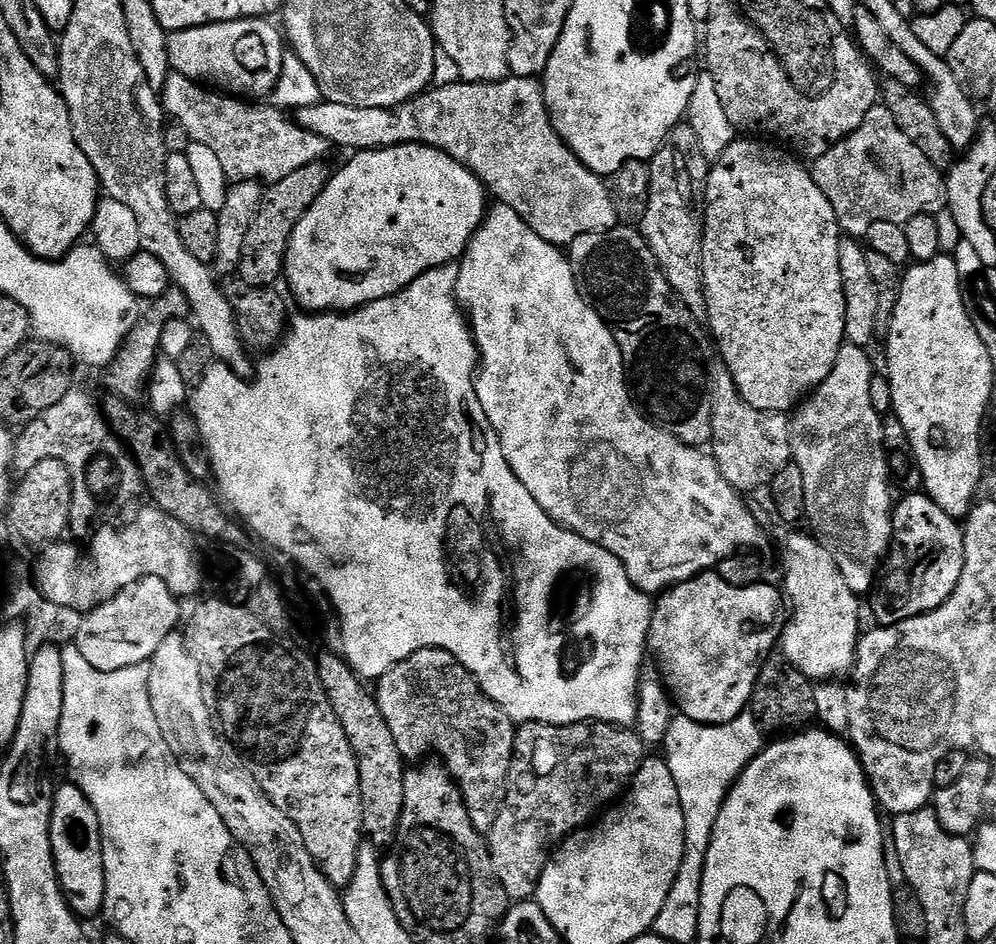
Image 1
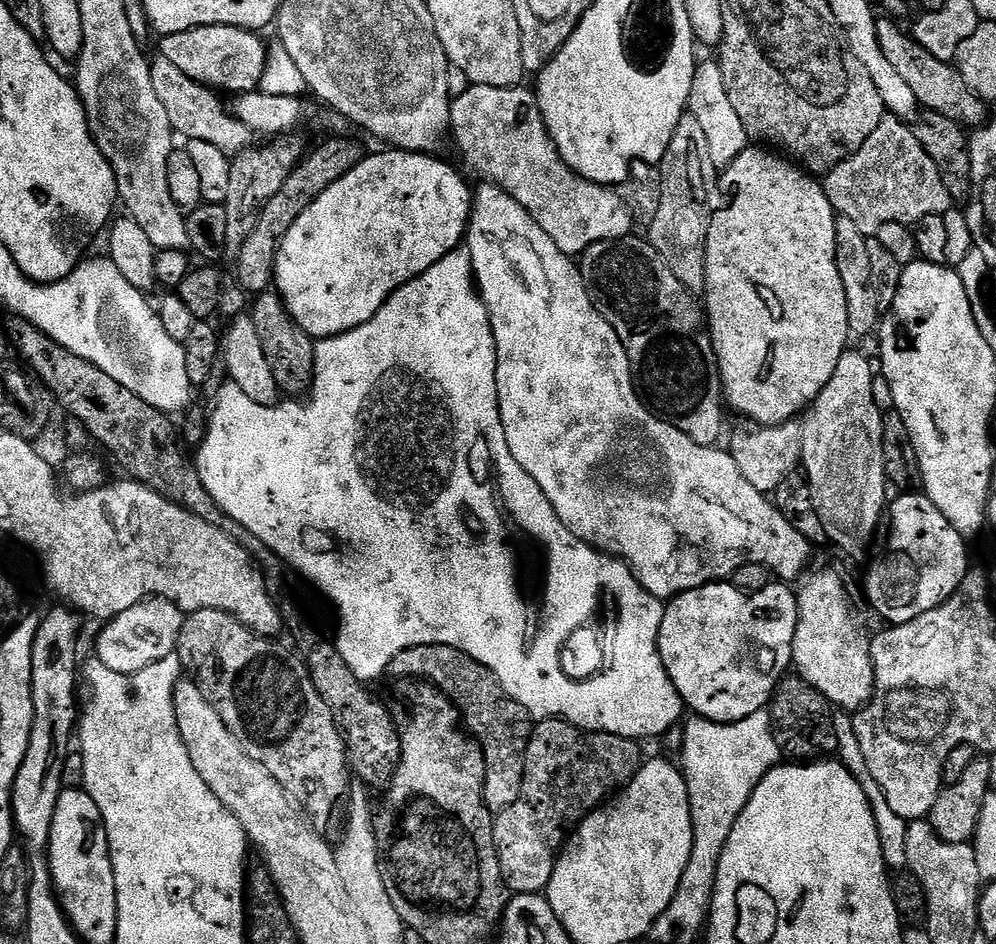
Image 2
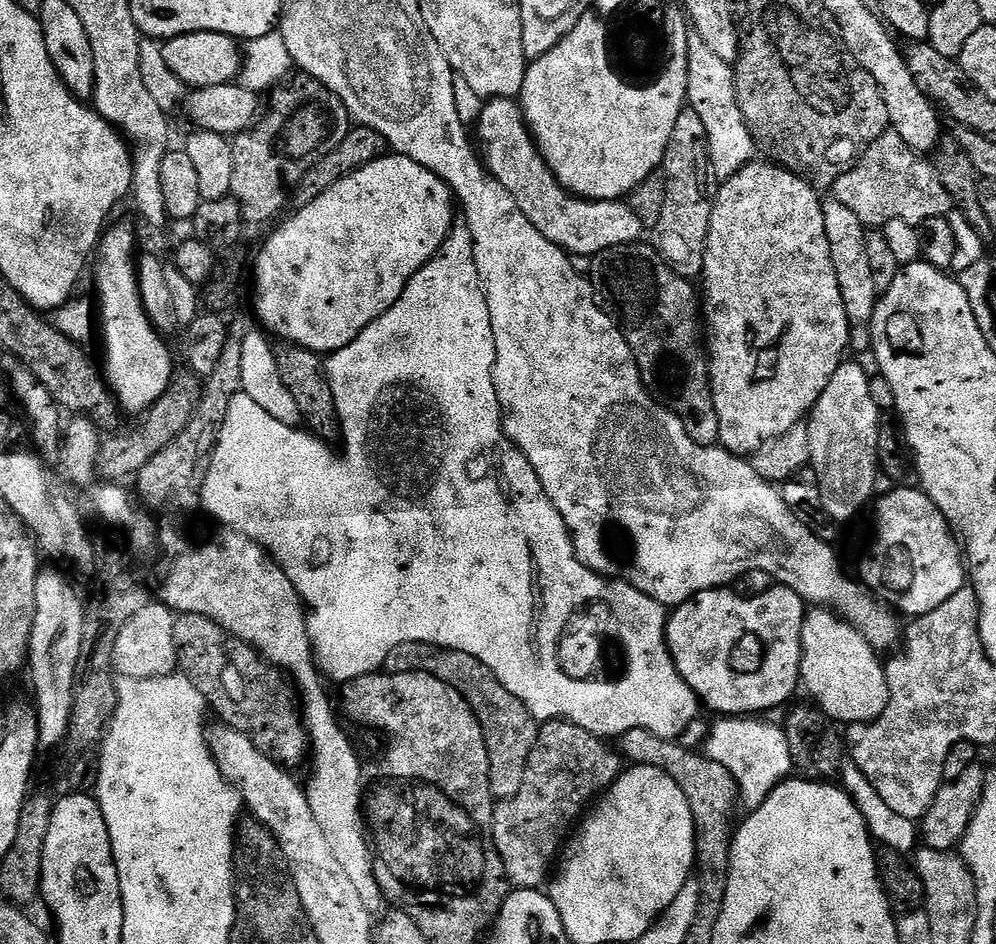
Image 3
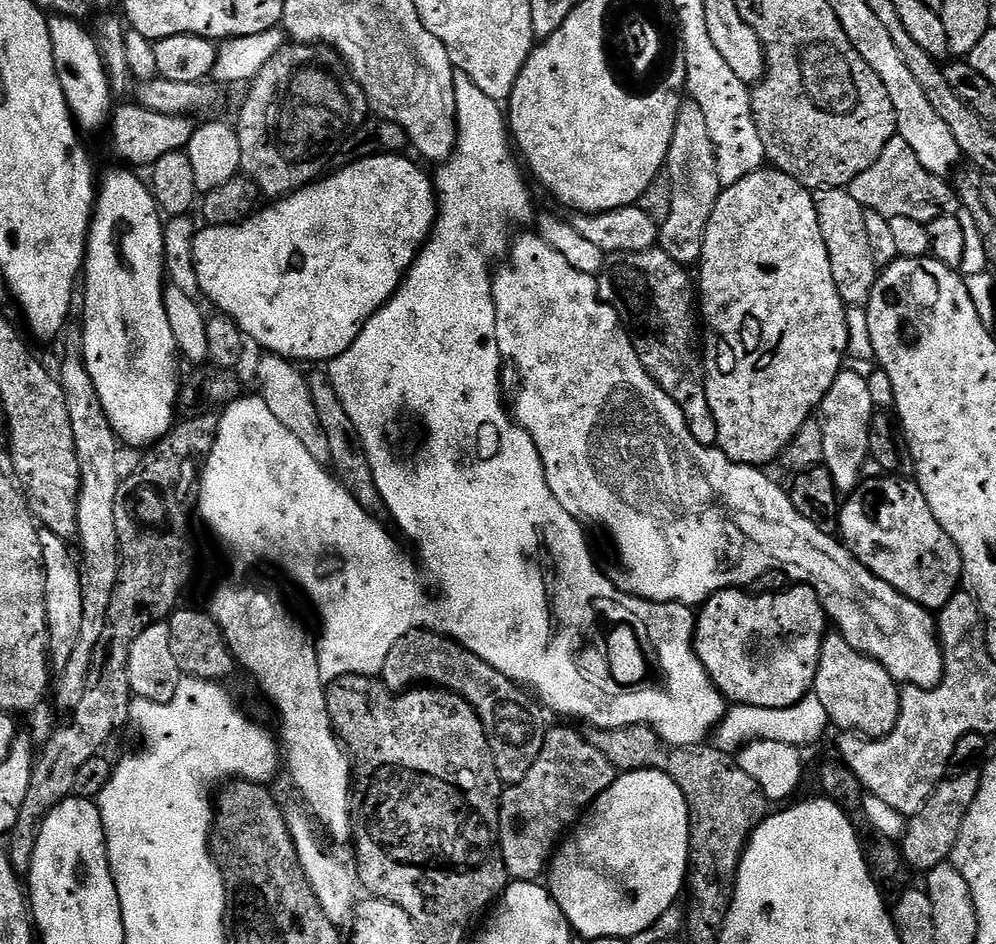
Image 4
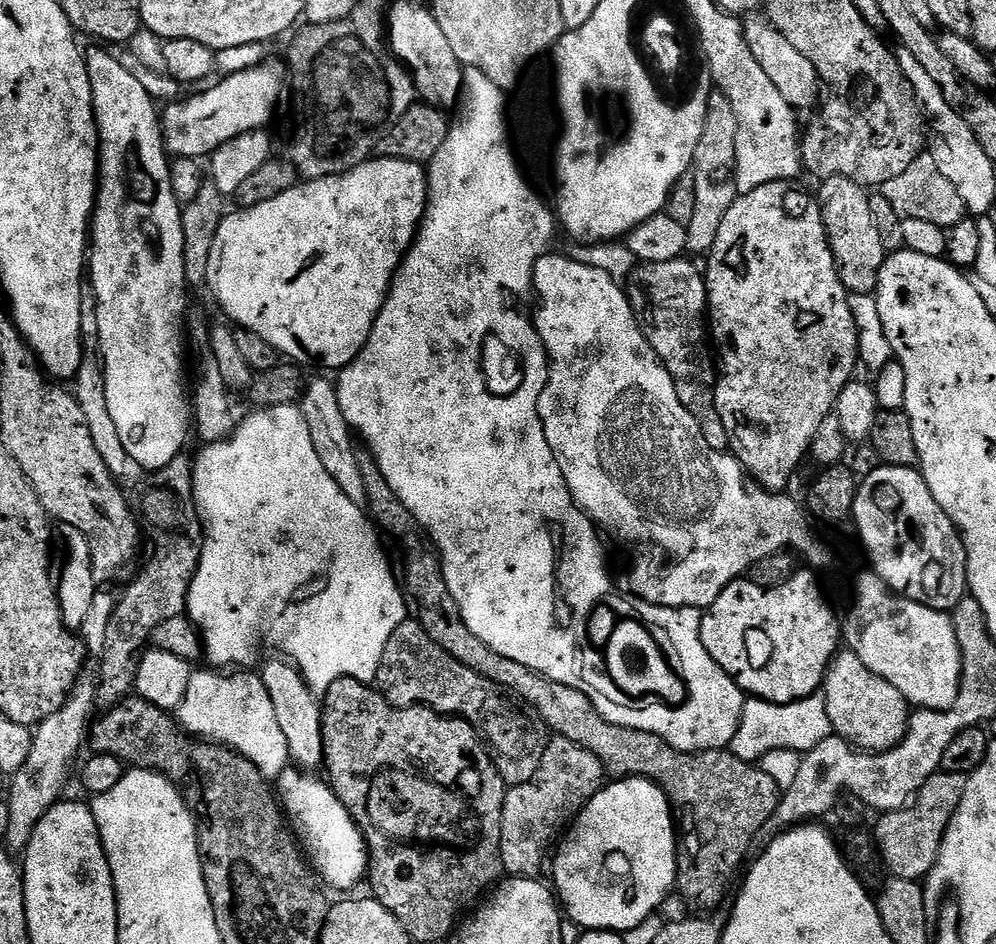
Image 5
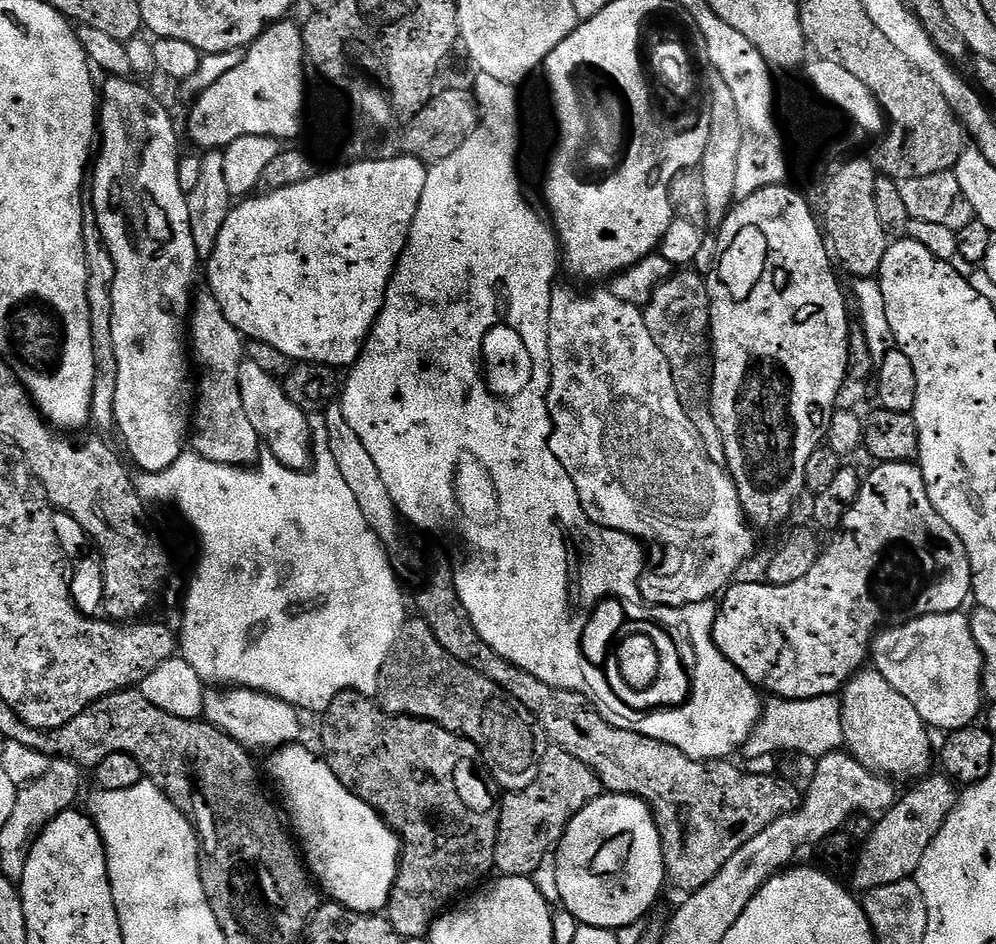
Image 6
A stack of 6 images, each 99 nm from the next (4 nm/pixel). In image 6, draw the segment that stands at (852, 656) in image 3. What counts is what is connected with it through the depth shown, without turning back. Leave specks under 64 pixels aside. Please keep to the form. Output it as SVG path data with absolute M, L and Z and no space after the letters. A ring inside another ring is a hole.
M861 670L844 685L839 697L841 724L847 751L870 771L897 781L916 782L934 768L934 744L924 720L875 670Z

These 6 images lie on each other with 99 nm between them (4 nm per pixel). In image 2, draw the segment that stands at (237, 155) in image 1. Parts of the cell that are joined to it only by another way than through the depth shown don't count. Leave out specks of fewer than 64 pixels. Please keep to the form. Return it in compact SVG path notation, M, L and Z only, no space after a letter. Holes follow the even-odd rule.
M159 54L151 57L150 82L154 82L154 90L158 93L162 107L166 109L166 118L170 118L170 126L177 137L184 136L185 141L210 142L210 146L218 146L218 150L222 150L230 158L253 147L254 133L250 126L232 115L229 105L223 104L219 100L221 97L213 89L194 82L194 78L186 78L186 74L178 70L178 66L170 63L170 58Z

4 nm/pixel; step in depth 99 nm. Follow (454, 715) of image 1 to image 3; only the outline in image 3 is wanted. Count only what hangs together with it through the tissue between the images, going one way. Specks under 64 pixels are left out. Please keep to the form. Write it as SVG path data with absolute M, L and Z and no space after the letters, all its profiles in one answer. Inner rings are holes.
M406 642L402 646L394 646L382 665L385 672L425 672L434 674L434 678L442 678L474 710L478 722L484 731L484 741L488 747L490 758L490 786L493 797L497 801L508 800L518 790L522 790L522 778L526 774L526 766L530 754L536 745L538 722L530 714L530 710L478 658L470 658L470 654L462 654L462 650L439 648L436 644L422 642Z

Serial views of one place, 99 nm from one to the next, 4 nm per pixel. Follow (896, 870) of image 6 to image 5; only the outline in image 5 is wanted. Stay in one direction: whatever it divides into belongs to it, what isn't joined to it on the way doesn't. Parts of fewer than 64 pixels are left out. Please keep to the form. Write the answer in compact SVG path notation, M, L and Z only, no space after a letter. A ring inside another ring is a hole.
M941 770L929 778L926 786L922 786L922 790L908 807L897 812L885 812L879 817L880 821L877 822L876 828L874 827L876 843L880 845L880 856L884 860L885 869L895 879L920 882L930 874L934 862L940 857L942 838L946 834L946 830L950 826L950 822L954 818L958 806L962 802L962 796L966 794L967 785L967 775L954 774L953 772Z

